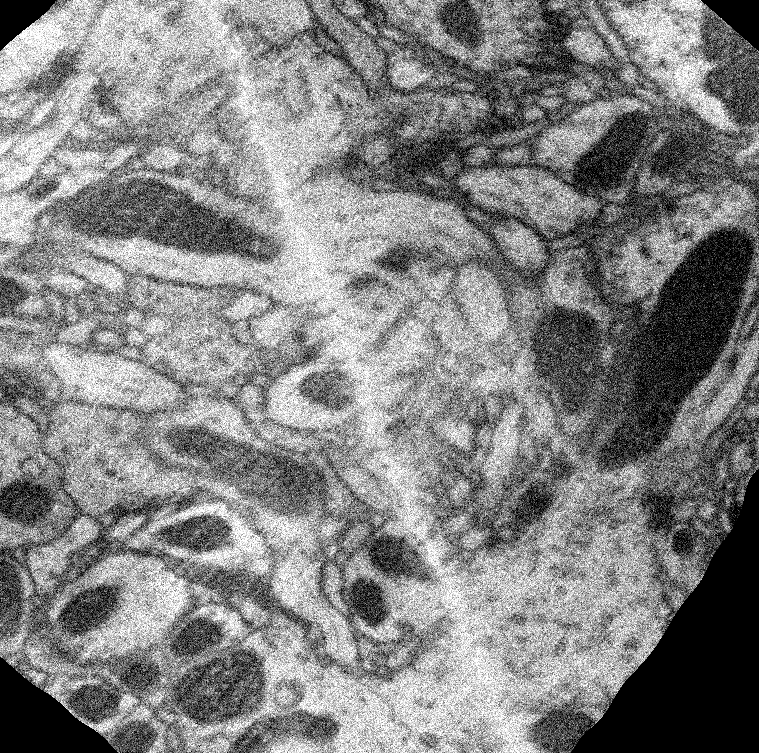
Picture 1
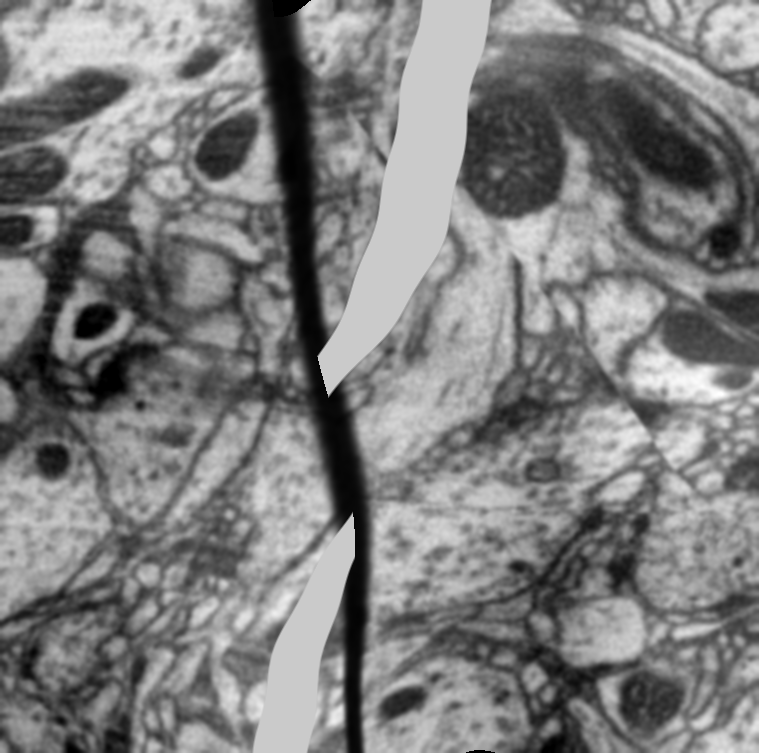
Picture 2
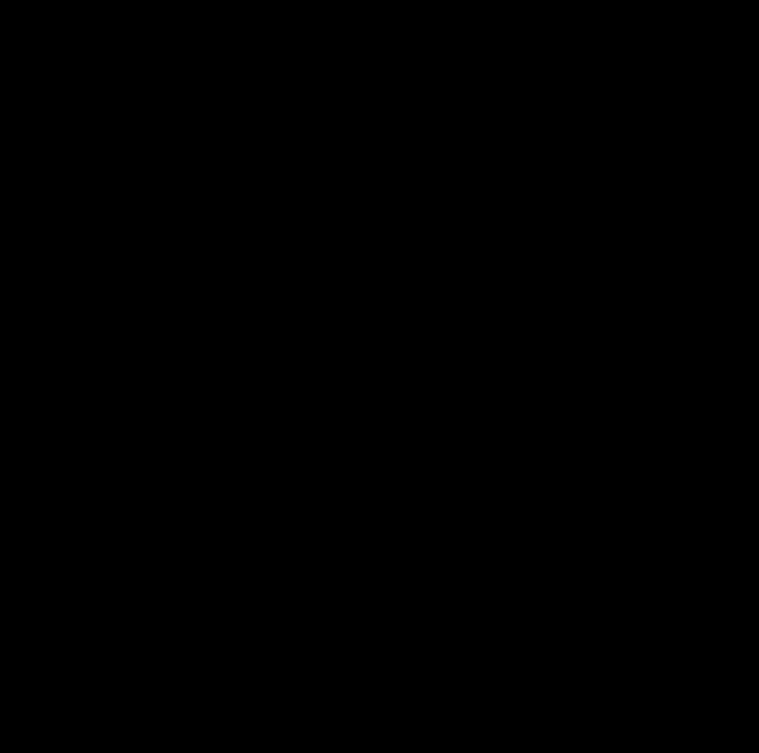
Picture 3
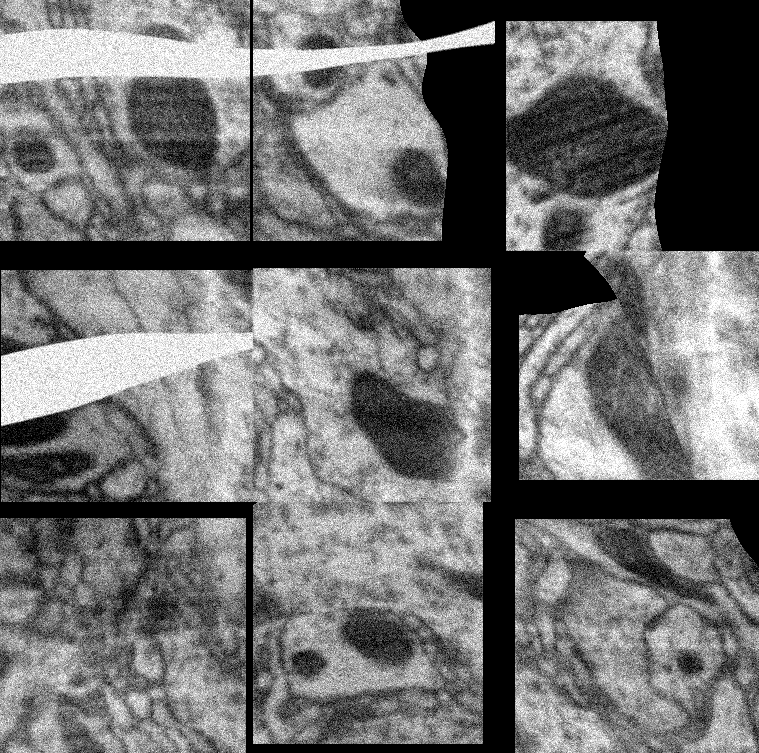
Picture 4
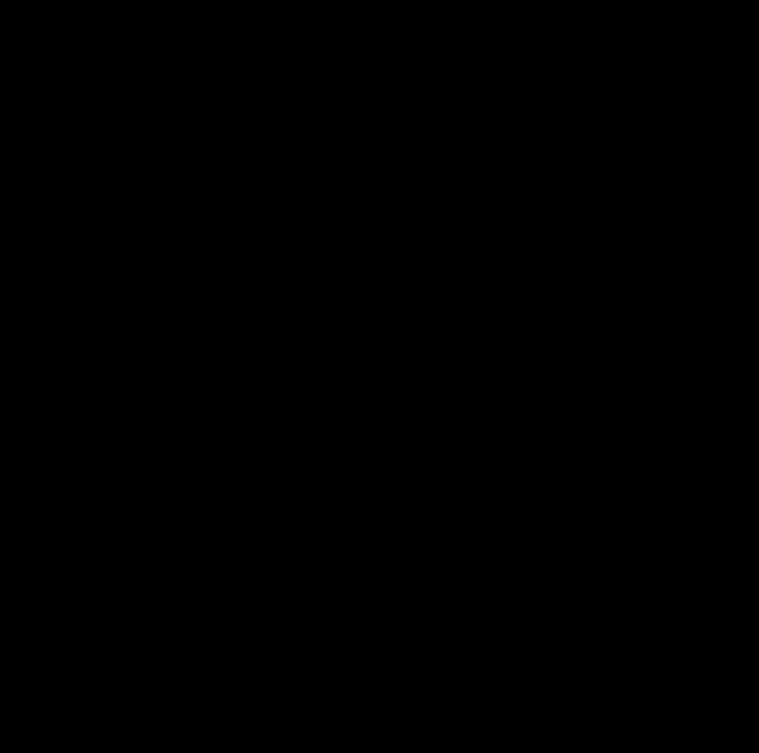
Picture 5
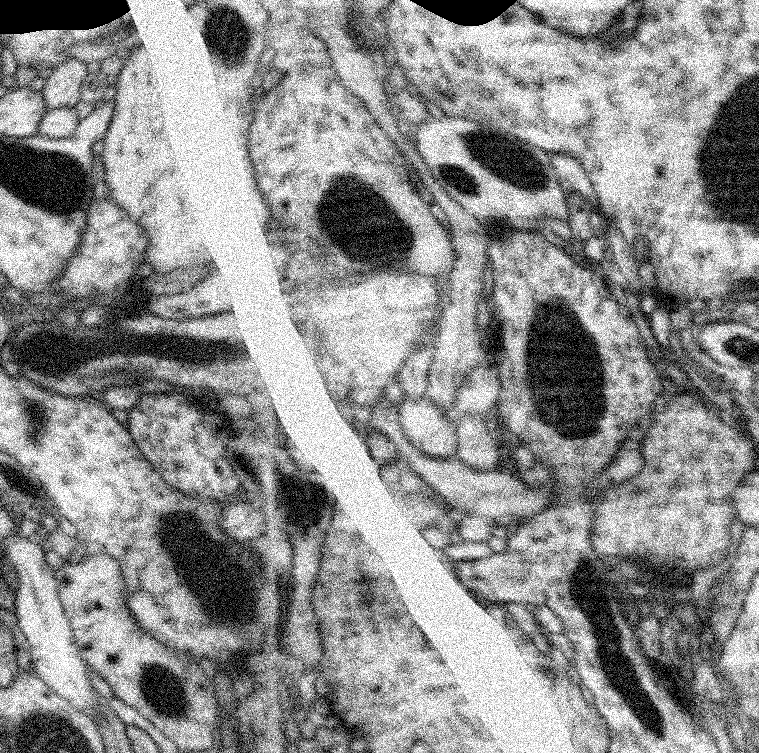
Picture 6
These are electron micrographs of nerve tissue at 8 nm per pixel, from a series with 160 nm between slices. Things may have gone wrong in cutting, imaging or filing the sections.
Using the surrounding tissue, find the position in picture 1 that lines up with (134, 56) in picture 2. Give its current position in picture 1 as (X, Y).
(370, 737)

